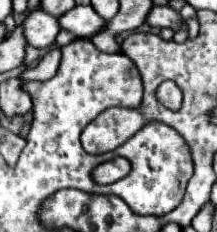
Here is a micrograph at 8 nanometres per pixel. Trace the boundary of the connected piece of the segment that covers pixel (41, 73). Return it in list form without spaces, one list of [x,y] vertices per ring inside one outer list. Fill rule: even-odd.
[[[52,47],[42,59],[40,63],[33,68],[26,68],[20,75],[23,80],[44,81],[42,77],[52,77],[57,73],[61,60],[61,50],[59,47]]]

